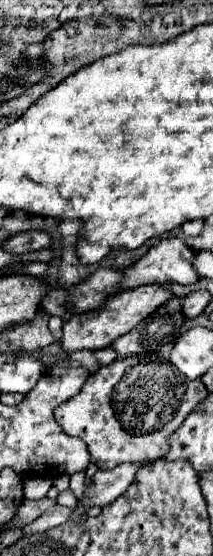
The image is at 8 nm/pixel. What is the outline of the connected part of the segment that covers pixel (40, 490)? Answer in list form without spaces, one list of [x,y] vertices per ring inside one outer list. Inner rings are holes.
[[[28,477],[24,479],[24,497],[26,499],[46,497],[50,487],[52,487],[52,479],[48,477]]]

